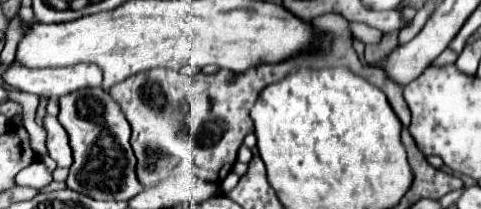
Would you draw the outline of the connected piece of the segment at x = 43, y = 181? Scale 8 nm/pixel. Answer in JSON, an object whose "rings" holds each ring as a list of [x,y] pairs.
{"rings":[[[36,161],[34,165],[22,169],[16,175],[16,183],[18,185],[28,185],[28,187],[42,189],[42,187],[46,187],[46,185],[52,183],[52,173],[46,169],[46,165],[42,161]]]}

